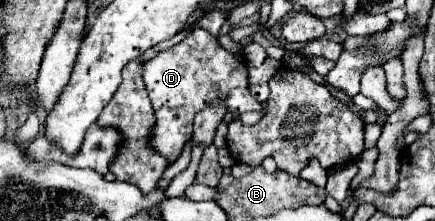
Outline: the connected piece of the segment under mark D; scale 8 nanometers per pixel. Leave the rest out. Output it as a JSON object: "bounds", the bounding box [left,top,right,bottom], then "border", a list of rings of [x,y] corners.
{"bounds":[143,28,263,164],"border":[[[193,28],[183,42],[149,58],[143,64],[143,82],[157,118],[149,144],[171,164],[181,156],[193,134],[195,114],[207,104],[225,102],[225,108],[231,114],[243,114],[249,110],[261,112],[263,108],[261,102],[249,92],[245,56],[227,52],[217,38],[203,28]]]}

